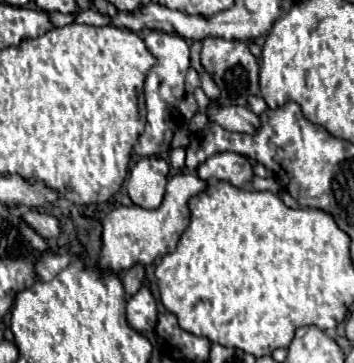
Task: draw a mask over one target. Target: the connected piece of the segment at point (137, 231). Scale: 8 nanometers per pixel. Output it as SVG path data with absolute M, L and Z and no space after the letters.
M178 173L168 181L164 201L158 209L142 209L138 205L132 207L116 207L112 209L104 219L104 231L102 231L102 251L98 257L98 269L110 271L114 275L120 275L122 271L128 271L128 267L134 267L136 263L148 267L162 259L164 253L172 253L176 249L176 243L182 235L182 231L188 225L188 199L192 195L198 195L206 183L198 179L196 175Z

